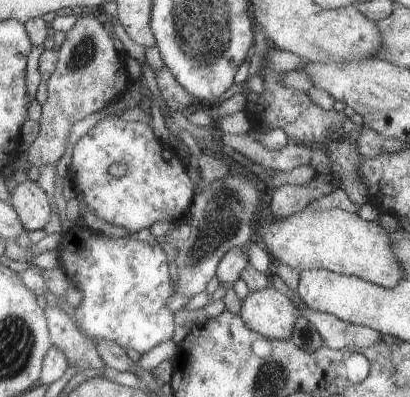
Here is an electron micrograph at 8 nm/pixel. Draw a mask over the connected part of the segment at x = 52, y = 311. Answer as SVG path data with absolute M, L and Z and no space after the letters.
M47 307L46 317L52 346L60 348L65 353L67 367L79 367L81 371L89 368L105 366L94 348L94 341L78 331L76 323L62 308Z

